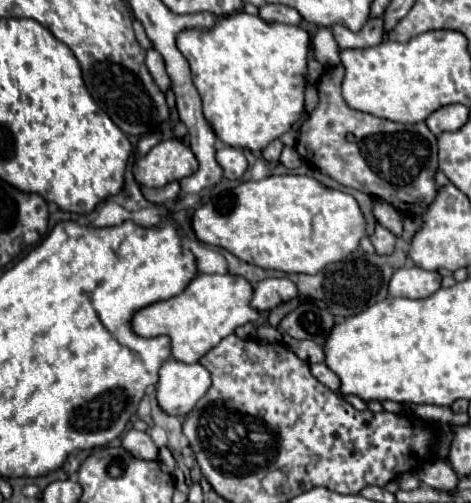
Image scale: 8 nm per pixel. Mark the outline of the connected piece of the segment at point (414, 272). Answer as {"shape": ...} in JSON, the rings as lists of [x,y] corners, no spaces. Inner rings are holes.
{"shape":[[[417,266],[399,268],[389,282],[389,294],[403,298],[425,298],[437,292],[439,288],[441,288],[441,274],[427,272]]]}

